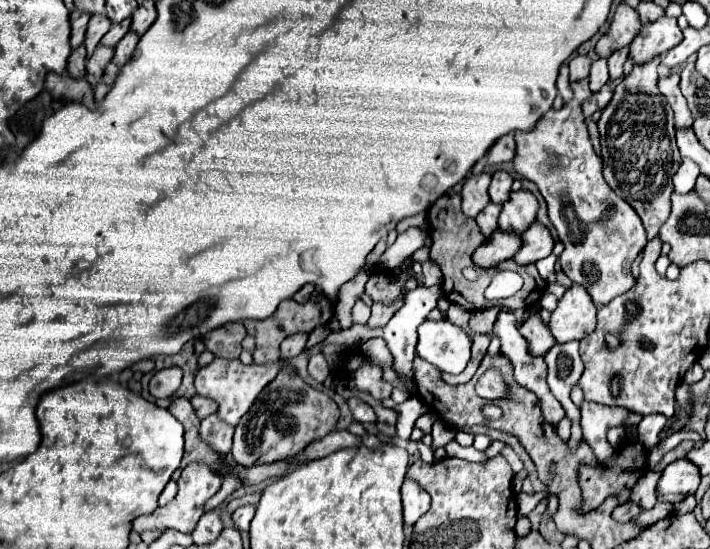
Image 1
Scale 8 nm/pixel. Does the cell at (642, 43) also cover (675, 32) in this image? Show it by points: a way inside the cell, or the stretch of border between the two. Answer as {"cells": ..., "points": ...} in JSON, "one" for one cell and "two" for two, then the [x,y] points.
{"cells":"one","points":[[655,35]]}

